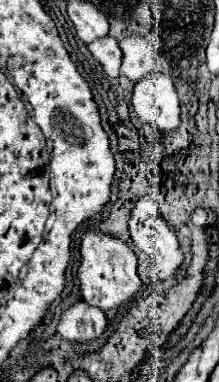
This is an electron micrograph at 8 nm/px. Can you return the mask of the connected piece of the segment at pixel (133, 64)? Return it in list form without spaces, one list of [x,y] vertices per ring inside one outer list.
[[[137,34],[123,36],[119,38],[119,48],[123,52],[121,74],[131,78],[133,82],[141,80],[143,76],[147,76],[147,72],[155,70],[155,52],[147,38]]]

